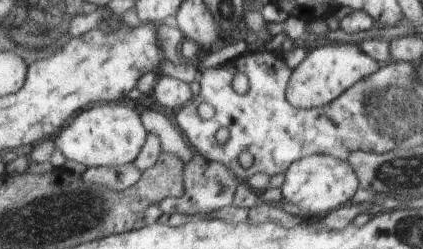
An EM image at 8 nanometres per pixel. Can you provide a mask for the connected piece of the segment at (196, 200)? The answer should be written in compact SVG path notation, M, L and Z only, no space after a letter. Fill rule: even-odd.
M194 154L191 161L183 165L183 183L186 193L180 198L165 198L159 205L162 215L181 213L190 217L196 214L210 214L223 207L230 207L239 185L239 179L229 170L201 155Z

